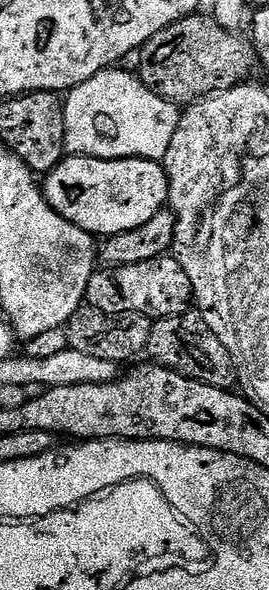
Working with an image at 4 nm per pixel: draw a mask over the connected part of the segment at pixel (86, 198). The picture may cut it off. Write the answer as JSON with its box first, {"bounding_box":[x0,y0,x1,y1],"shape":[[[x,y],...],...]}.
{"bounding_box":[42,154,169,238],"shape":[[[68,154],[60,161],[59,166],[43,177],[42,191],[48,204],[58,214],[62,214],[62,218],[74,222],[74,226],[91,232],[97,238],[122,234],[126,230],[134,230],[134,226],[146,226],[146,222],[150,222],[154,214],[165,211],[169,203],[168,174],[164,172],[163,163],[142,158],[103,160],[93,156]]]}

